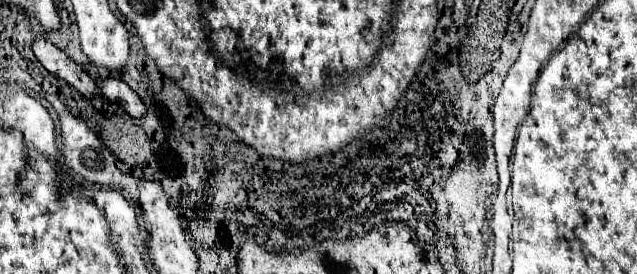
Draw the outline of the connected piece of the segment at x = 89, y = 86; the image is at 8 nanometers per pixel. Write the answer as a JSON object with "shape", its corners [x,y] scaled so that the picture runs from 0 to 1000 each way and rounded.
{"shape":[[[61,139],[52,161],[52,190],[58,204],[58,219],[89,285],[102,292],[105,307],[111,307],[118,328],[124,328],[130,350],[146,358],[155,350],[155,321],[152,307],[127,255],[124,234],[118,234],[102,190],[89,182],[89,168],[77,161],[74,146]]]}

